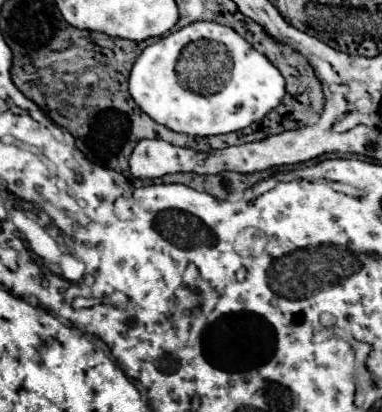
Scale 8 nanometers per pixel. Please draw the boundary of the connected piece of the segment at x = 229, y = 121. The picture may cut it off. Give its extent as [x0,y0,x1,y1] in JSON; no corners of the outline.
[128,21,286,137]

